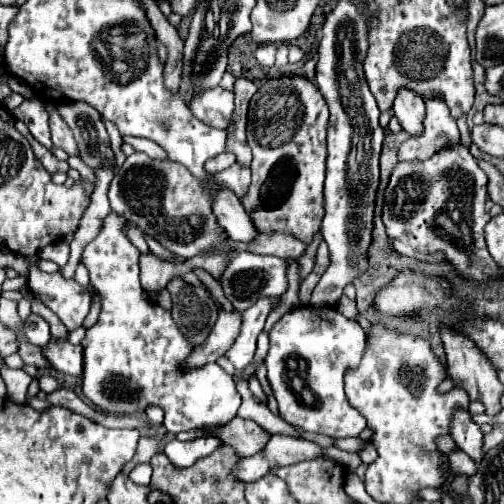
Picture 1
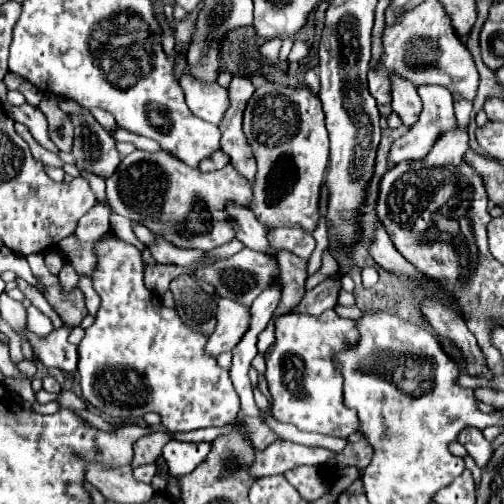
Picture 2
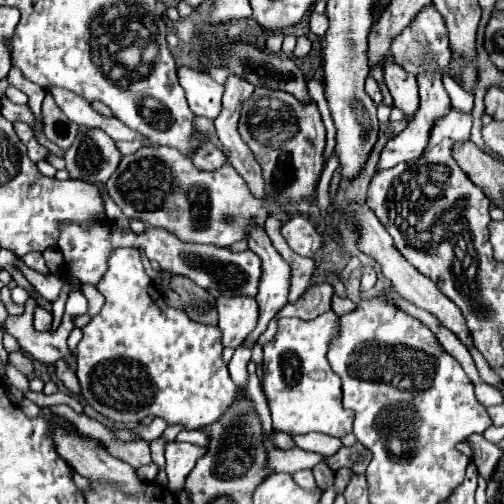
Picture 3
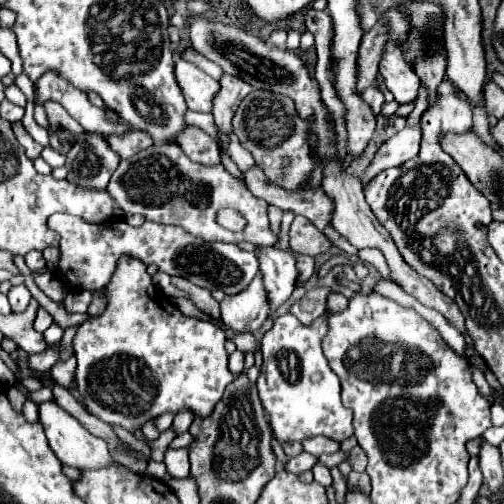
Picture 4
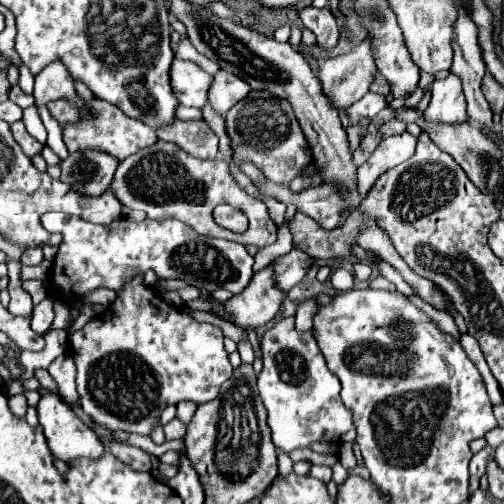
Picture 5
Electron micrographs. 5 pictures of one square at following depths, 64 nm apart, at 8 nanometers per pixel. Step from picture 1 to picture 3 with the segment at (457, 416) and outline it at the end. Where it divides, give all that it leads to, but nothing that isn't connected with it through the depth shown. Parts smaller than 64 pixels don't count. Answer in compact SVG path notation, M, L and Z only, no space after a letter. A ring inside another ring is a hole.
M472 434L468 440L466 440L472 448L472 462L476 464L480 476L484 476L486 480L492 476L494 472L494 466L500 458L500 448L492 442L488 442L482 434Z

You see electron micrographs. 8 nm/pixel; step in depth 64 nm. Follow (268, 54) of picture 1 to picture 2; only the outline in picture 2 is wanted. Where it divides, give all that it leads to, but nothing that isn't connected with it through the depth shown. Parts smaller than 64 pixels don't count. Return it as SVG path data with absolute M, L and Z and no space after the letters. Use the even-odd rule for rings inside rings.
M268 40L268 42L264 42L264 44L258 48L258 52L260 52L260 56L262 56L266 62L276 64L276 62L278 62L278 50L280 50L280 46L282 46L282 40Z

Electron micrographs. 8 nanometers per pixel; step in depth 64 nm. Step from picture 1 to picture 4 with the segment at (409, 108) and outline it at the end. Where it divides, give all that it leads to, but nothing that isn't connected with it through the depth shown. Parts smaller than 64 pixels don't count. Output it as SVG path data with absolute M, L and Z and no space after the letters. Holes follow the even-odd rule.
M388 44L380 60L380 74L384 76L386 88L394 94L398 104L410 104L418 96L420 80L410 64L404 62L402 50L398 44Z

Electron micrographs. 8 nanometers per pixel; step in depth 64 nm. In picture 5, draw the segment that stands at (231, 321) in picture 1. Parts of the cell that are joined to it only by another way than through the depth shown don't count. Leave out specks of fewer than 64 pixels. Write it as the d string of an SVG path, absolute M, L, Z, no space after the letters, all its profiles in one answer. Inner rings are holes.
M262 268L254 274L244 292L224 302L226 316L240 328L260 328L272 320L286 294L282 294L272 282L272 268Z

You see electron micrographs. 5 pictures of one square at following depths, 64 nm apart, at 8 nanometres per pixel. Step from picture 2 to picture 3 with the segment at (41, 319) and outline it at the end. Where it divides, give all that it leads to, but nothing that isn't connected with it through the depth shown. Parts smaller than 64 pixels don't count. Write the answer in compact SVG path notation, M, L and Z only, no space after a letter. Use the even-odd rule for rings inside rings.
M36 306L34 310L34 328L38 332L48 332L52 328L52 314L42 306Z

